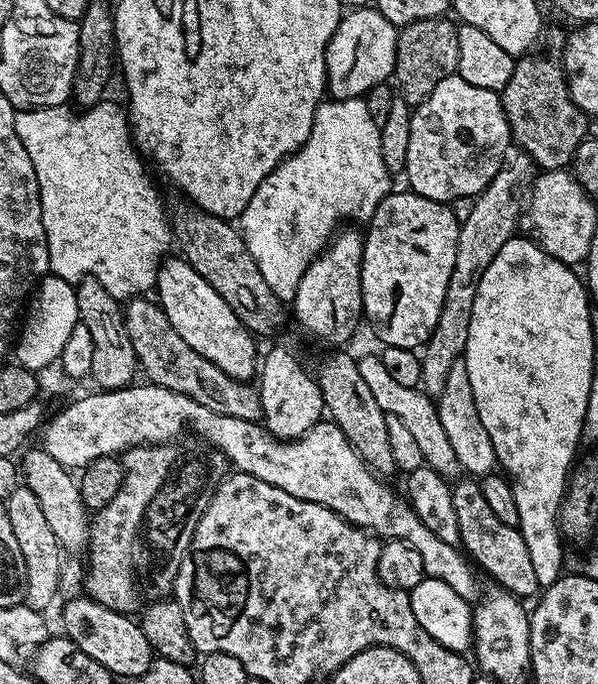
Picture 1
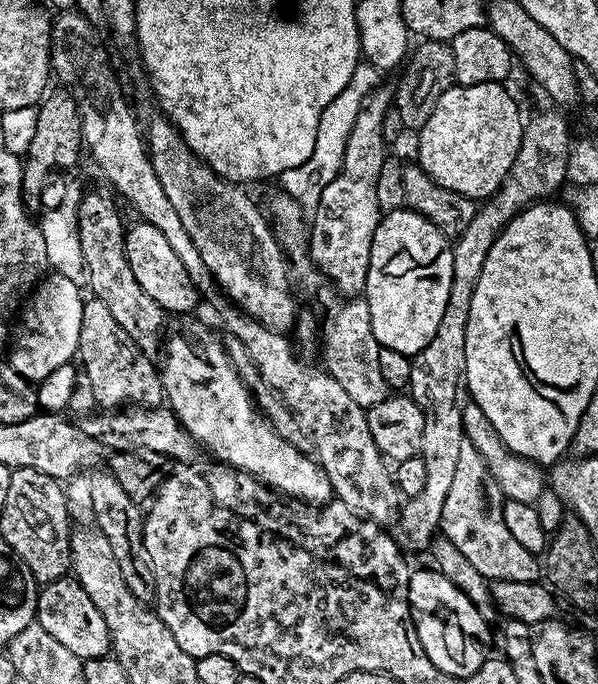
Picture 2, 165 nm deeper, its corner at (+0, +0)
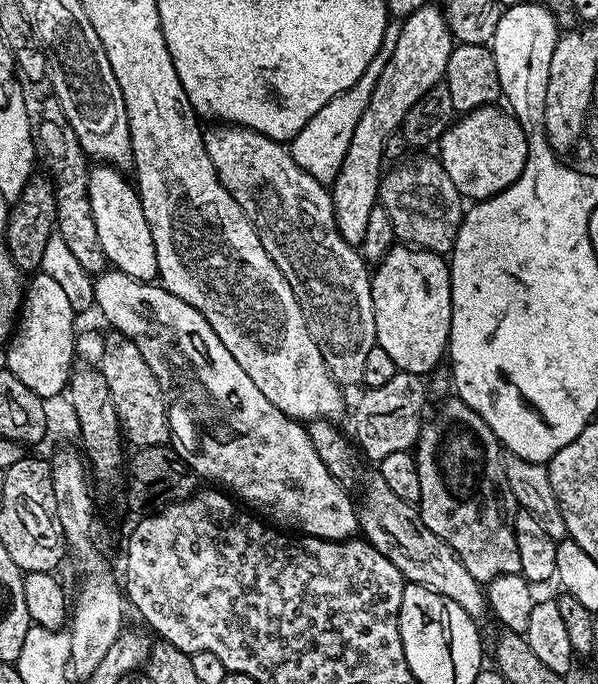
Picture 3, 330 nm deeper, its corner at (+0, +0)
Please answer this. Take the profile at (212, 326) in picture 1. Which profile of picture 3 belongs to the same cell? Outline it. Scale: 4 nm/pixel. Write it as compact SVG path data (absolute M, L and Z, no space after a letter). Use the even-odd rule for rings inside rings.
M100 164L88 173L88 193L90 210L94 214L94 227L98 229L98 242L106 254L108 264L117 272L125 272L135 280L149 282L157 279L156 251L146 214L142 214L140 193L136 191L133 181L128 180L123 171L111 164Z

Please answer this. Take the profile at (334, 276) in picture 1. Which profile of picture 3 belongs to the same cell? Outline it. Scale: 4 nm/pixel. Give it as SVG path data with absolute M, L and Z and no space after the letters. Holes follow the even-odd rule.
M432 2L424 3L421 8L403 17L401 24L404 25L400 33L394 36L394 50L388 53L386 66L382 66L382 74L378 74L378 82L374 82L370 102L366 102L366 110L362 110L358 126L354 126L354 138L350 138L350 146L330 185L338 234L342 234L342 238L346 238L346 242L353 246L362 242L370 210L378 203L380 178L386 168L386 138L400 131L400 124L410 106L414 106L414 102L418 102L434 85L443 81L446 62L450 62L454 47L443 7L436 5L435 8Z

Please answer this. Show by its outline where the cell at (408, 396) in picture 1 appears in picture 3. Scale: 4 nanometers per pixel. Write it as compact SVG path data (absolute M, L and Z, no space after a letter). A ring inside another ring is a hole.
M217 123L204 132L204 145L222 186L226 186L234 202L242 206L262 246L266 246L266 254L274 258L278 270L282 270L286 282L290 282L290 290L294 290L298 306L306 318L306 326L314 342L318 342L318 350L322 350L322 358L330 374L342 386L359 385L366 354L377 347L372 281L364 257L353 244L342 238L342 234L338 234L331 191L318 183L305 168L299 168L291 151L281 141L266 138L249 128Z

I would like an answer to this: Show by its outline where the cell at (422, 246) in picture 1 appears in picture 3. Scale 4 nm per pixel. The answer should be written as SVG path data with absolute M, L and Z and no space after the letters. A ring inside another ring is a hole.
M394 246L375 265L370 279L379 348L394 358L401 372L421 378L435 373L439 369L436 367L440 359L445 359L448 350L452 321L452 274L449 261L439 252Z

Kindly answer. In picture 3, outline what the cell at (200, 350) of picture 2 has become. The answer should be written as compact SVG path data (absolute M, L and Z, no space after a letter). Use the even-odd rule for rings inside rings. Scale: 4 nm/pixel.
M105 270L95 280L92 296L101 314L112 323L115 331L128 336L130 342L138 346L138 354L146 358L146 366L150 366L164 389L168 399L171 447L192 467L197 477L204 479L205 476L216 483L213 485L223 486L233 497L249 500L254 507L260 508L261 517L281 529L295 530L323 540L346 540L357 535L357 505L354 500L352 504L348 497L351 495L332 477L322 458L318 458L318 450L314 450L307 427L278 410L278 406L274 406L274 402L250 382L250 374L234 362L218 334L210 330L210 322L206 322L190 302L182 302L182 298L170 294L159 283L135 280L125 272Z

